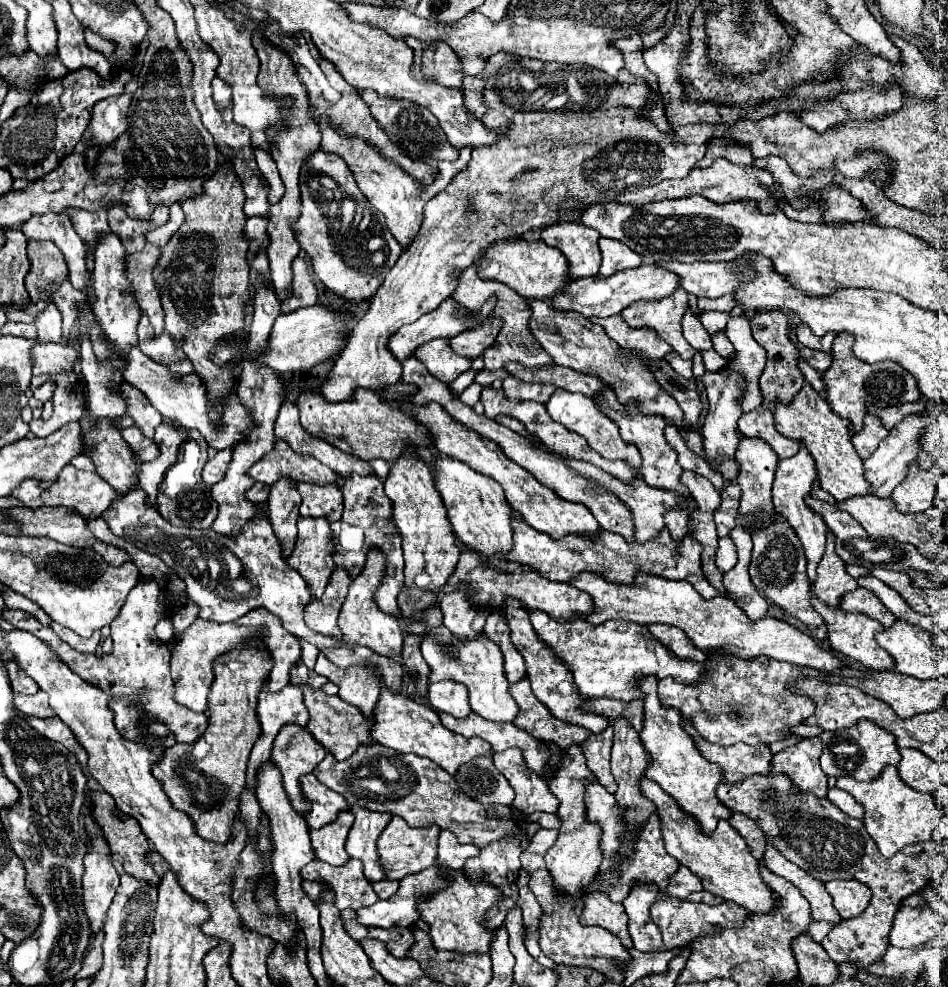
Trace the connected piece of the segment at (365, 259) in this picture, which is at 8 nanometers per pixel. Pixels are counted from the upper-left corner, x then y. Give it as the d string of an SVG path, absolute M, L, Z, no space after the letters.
M314 152L300 172L300 216L292 222L294 236L310 256L316 276L324 286L352 302L374 296L386 272L396 264L402 246L384 224L382 212L362 196L354 176L340 156Z

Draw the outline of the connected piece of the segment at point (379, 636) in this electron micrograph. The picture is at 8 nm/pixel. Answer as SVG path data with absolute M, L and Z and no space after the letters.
M370 548L362 572L354 578L352 586L348 588L348 596L346 596L346 602L340 610L338 624L342 628L342 638L346 642L366 646L372 652L376 652L380 656L386 656L386 658L398 658L400 652L402 652L404 632L402 632L398 620L394 616L382 612L378 608L378 604L374 602L374 592L382 584L384 576L386 576L386 556L382 556L382 550L378 550L378 548Z

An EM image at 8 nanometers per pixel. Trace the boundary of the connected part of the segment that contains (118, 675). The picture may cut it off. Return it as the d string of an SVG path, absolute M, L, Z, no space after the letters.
M142 582L138 586L134 586L127 596L126 603L121 608L119 616L110 625L110 637L113 641L113 648L110 654L86 654L86 652L78 652L74 648L70 648L66 642L62 642L50 628L42 626L34 616L30 616L24 610L10 610L4 606L2 610L2 618L6 622L10 622L14 628L18 630L26 630L34 636L38 636L40 640L44 640L70 668L72 672L76 672L80 678L84 678L86 682L102 688L104 692L108 692L112 698L134 698L138 700L138 690L140 688L148 688L148 696L144 696L142 702L146 708L146 712L150 712L154 718L162 720L176 736L178 742L186 742L192 744L194 740L198 740L206 726L208 726L208 718L202 712L194 712L190 708L184 708L180 704L176 704L172 700L172 680L170 680L170 650L166 644L160 644L154 626L156 622L164 616L166 608L164 608L164 592L158 588L158 584L154 582Z

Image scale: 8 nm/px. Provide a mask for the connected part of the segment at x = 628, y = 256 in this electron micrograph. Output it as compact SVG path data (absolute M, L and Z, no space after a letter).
M600 238L598 244L600 244L600 252L602 252L602 266L600 266L602 276L612 276L620 270L642 264L642 256L638 256L634 250L630 250L622 242Z

